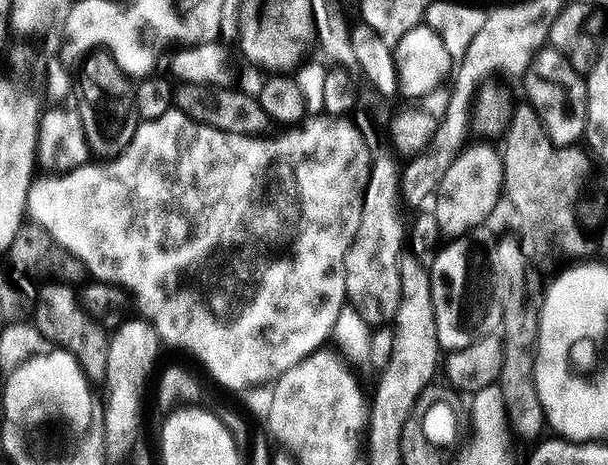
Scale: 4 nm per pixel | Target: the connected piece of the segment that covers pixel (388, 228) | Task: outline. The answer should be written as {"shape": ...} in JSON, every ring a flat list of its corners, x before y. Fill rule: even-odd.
{"shape":[[358,119,357,125,370,148,371,166,363,193,360,227,353,244,349,244,349,252,345,252,345,292,347,302,368,325,380,326,394,319,400,303,400,260,407,244,407,226,401,218,399,197,401,166,388,145,379,145,379,136,367,119]]}

